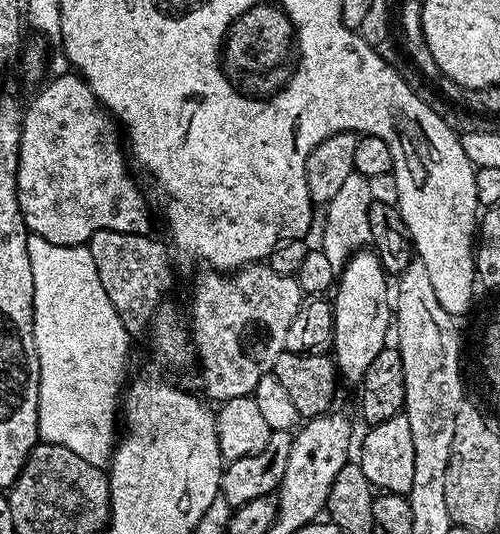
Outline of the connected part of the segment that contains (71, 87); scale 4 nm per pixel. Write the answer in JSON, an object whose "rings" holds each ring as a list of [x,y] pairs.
{"rings":[[[54,76],[51,81],[28,104],[22,117],[22,141],[18,147],[18,205],[27,229],[37,239],[60,246],[85,245],[92,234],[100,230],[149,233],[150,212],[146,209],[146,200],[137,182],[126,169],[128,156],[115,117],[102,107],[102,103],[94,97],[94,91],[81,76]]]}

